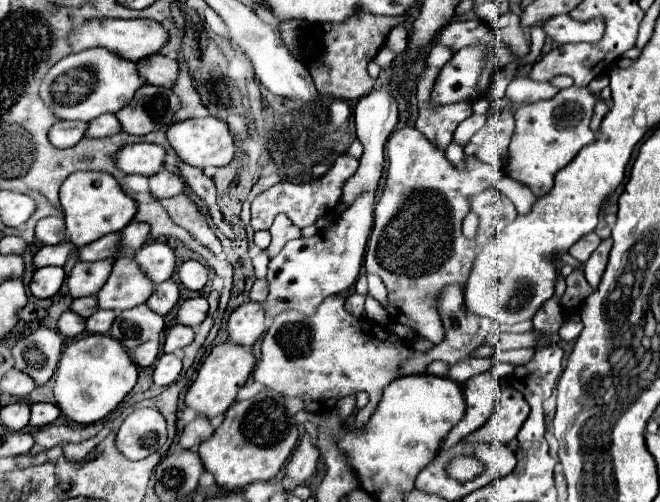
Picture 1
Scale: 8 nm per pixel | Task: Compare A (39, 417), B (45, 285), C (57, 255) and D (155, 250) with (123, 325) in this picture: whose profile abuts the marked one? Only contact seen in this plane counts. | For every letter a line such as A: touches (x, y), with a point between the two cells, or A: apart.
A: apart
B: apart
C: apart
D: apart

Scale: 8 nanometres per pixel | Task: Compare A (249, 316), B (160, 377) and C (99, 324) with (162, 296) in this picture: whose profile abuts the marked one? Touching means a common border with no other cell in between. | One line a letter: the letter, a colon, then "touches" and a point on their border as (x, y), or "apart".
A: apart
B: apart
C: apart

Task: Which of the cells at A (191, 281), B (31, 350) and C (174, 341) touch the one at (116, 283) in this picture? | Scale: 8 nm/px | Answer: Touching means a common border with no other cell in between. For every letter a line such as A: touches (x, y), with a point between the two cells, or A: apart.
A: apart
B: apart
C: apart

